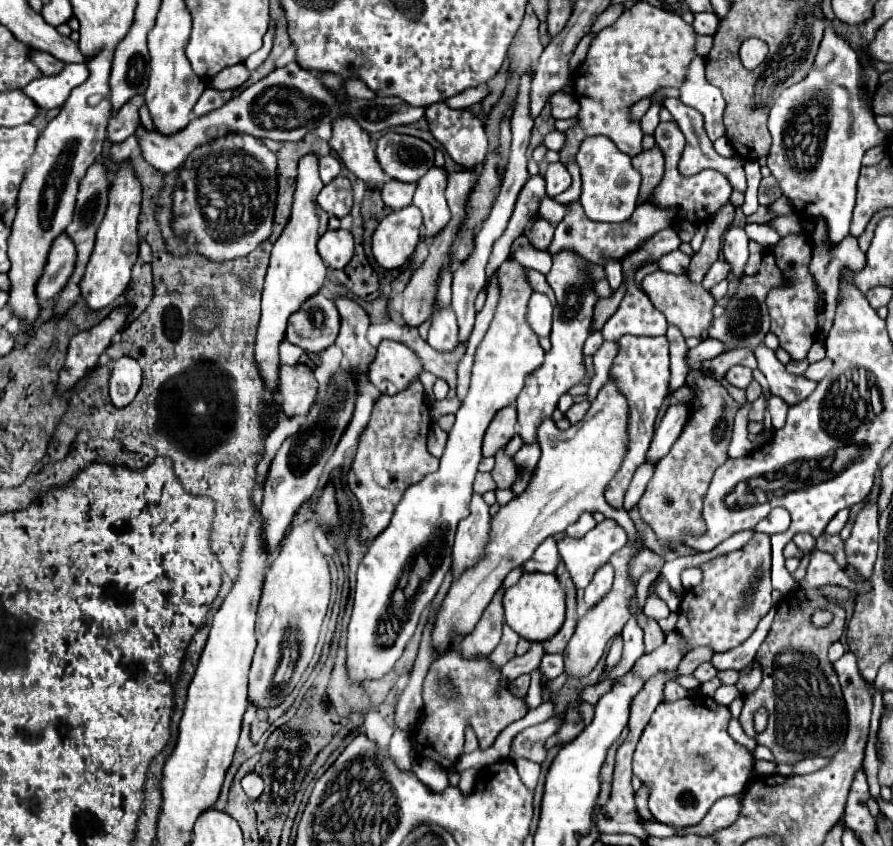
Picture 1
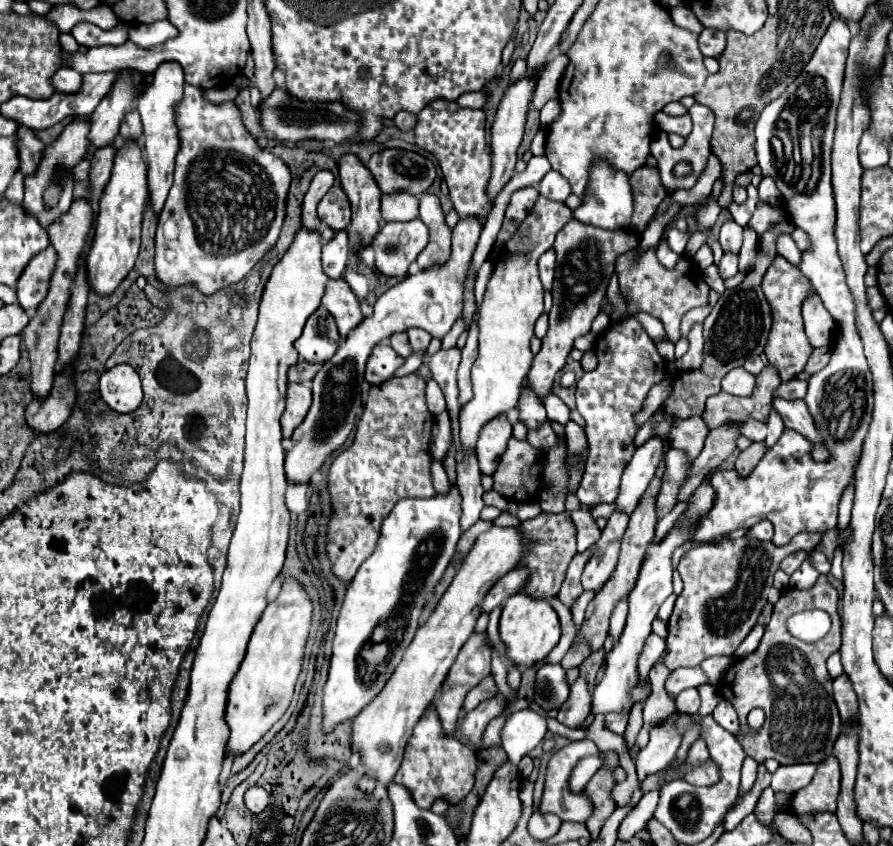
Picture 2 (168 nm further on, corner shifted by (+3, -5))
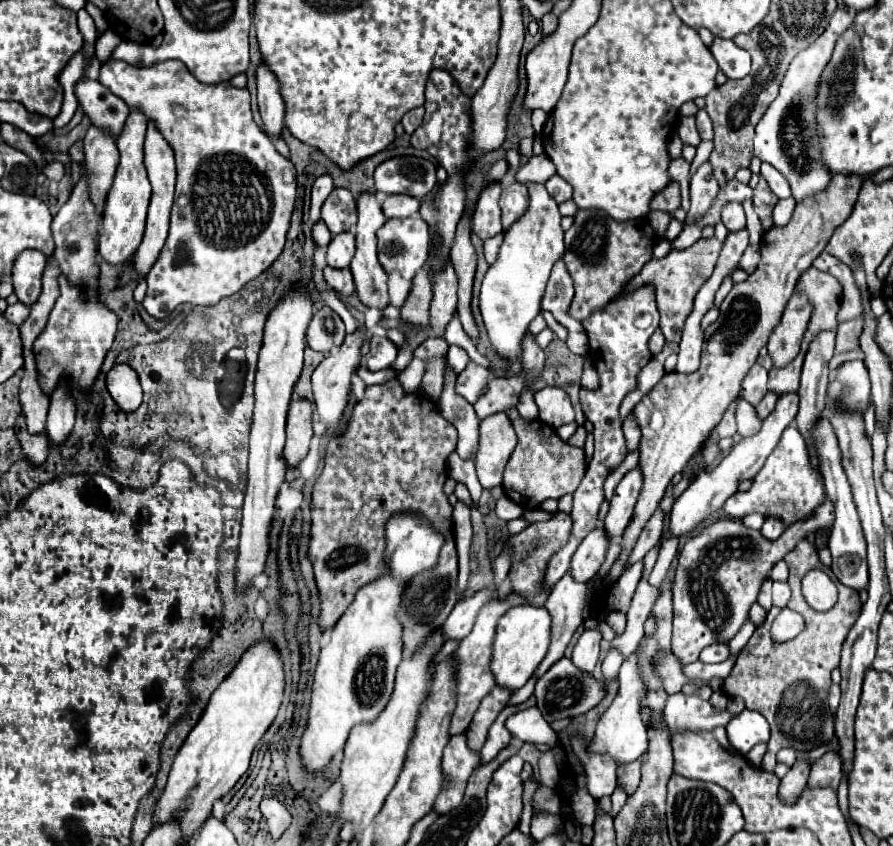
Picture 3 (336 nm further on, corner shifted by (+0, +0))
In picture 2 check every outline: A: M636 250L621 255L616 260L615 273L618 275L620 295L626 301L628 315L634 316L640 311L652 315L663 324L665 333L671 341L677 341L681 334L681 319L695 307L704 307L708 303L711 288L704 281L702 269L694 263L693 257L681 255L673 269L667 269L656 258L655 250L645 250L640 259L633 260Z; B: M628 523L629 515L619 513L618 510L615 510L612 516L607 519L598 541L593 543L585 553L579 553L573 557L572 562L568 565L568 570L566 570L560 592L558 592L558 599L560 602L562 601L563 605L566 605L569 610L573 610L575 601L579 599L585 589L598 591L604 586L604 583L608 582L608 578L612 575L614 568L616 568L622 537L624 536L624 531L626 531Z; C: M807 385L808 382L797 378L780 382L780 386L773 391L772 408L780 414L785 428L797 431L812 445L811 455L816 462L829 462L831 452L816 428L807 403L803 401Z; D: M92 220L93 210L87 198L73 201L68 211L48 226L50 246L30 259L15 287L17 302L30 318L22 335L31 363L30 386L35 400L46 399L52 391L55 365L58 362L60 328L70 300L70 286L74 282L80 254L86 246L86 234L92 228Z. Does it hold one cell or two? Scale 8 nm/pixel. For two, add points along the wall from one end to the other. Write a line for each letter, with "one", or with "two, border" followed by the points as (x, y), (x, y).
A: one
B: two, border (589, 549), (589, 557), (580, 574), (581, 586), (584, 589)
C: two, border (773, 398), (778, 396), (784, 399), (803, 399)
D: two, border (50, 244), (55, 252), (55, 264), (51, 270), (46, 294), (30, 318)

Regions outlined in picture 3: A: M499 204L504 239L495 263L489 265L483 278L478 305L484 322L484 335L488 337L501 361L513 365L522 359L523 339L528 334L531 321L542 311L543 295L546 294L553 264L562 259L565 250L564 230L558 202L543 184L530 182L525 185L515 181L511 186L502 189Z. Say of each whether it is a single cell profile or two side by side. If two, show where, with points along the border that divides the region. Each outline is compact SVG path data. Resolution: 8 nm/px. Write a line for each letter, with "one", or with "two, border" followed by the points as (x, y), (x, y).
A: two, border (526, 185), (529, 196), (528, 205), (524, 212), (504, 231)

